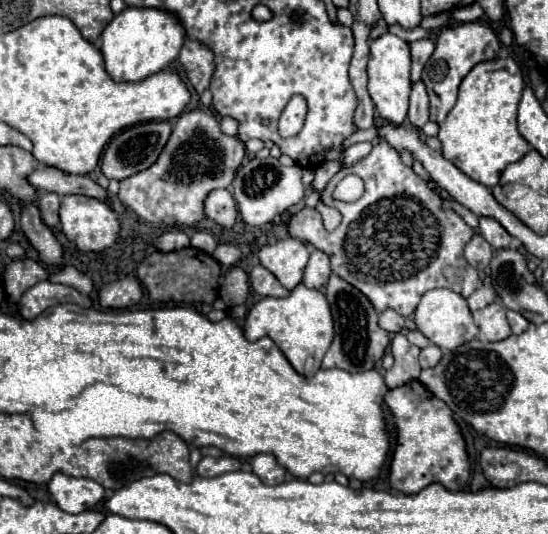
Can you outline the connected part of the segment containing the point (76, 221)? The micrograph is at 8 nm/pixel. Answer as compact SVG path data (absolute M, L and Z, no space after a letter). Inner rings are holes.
M65 195L61 199L59 217L61 217L61 229L65 237L71 243L75 243L81 251L103 251L111 247L117 241L117 235L121 229L119 215L105 201L85 197L85 195Z

